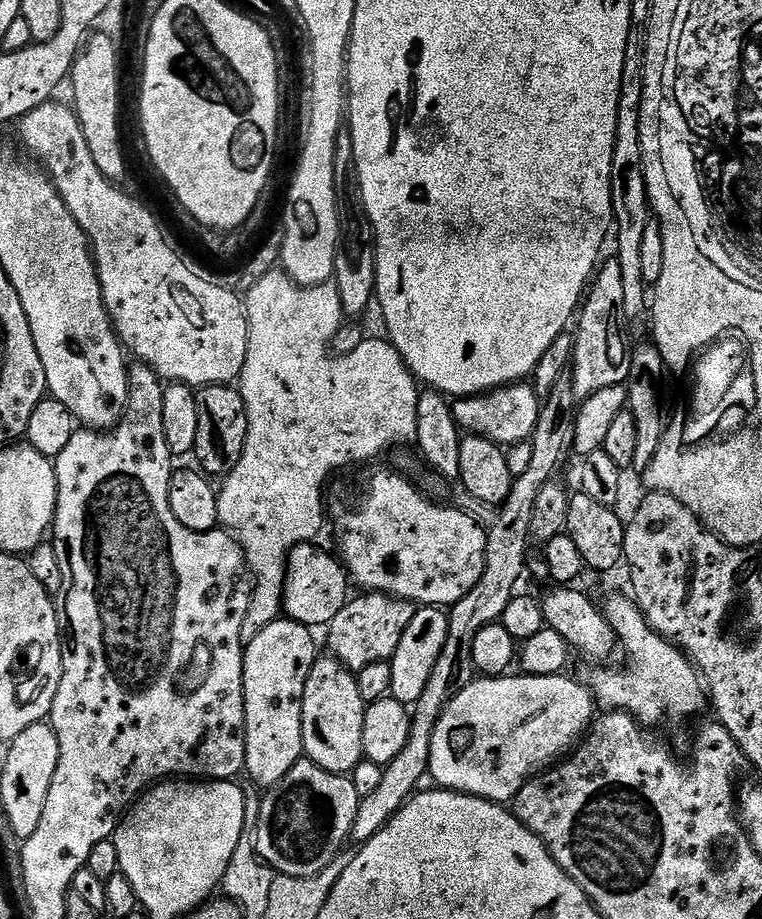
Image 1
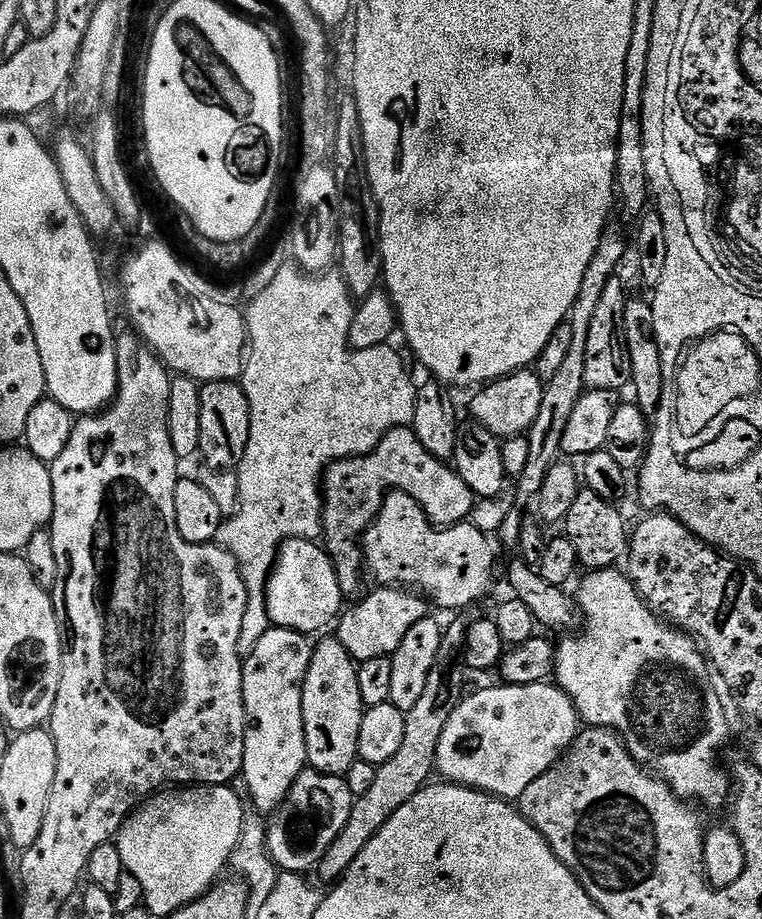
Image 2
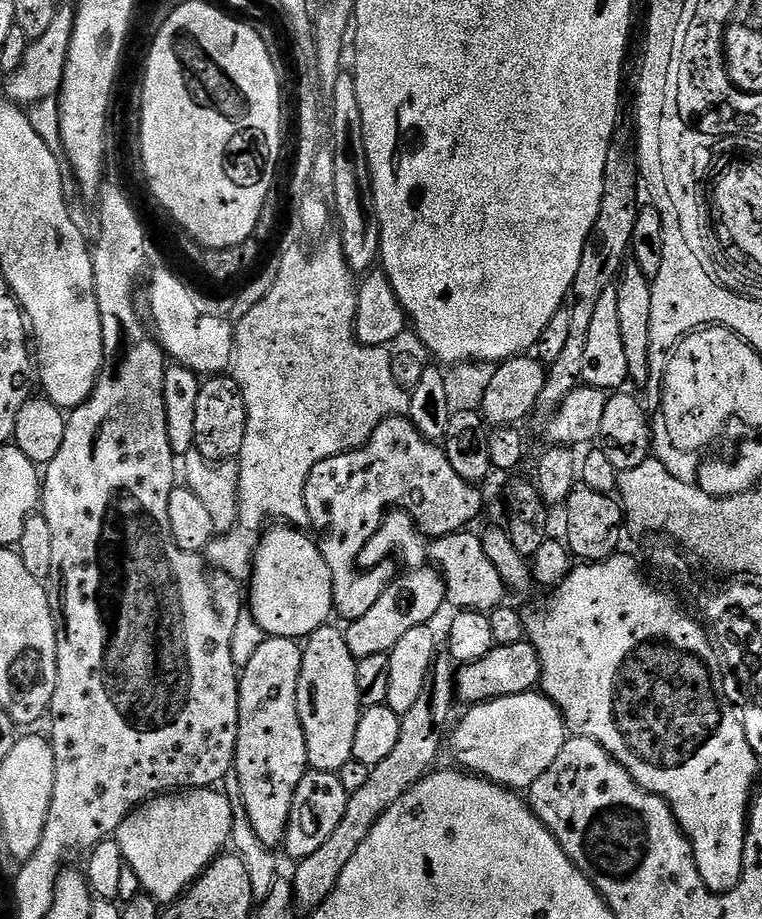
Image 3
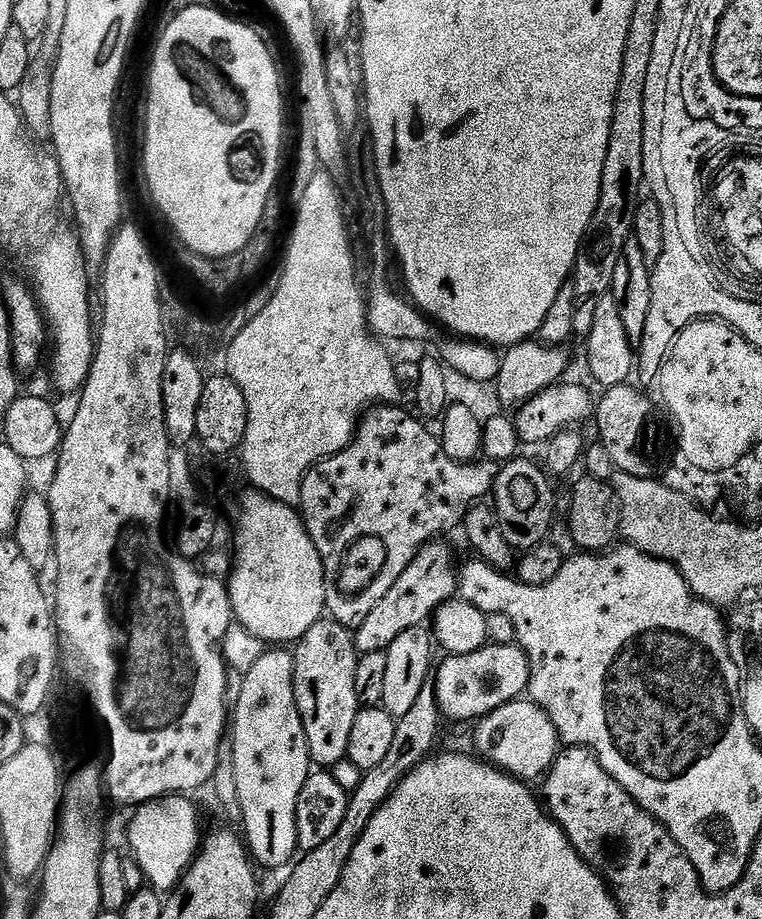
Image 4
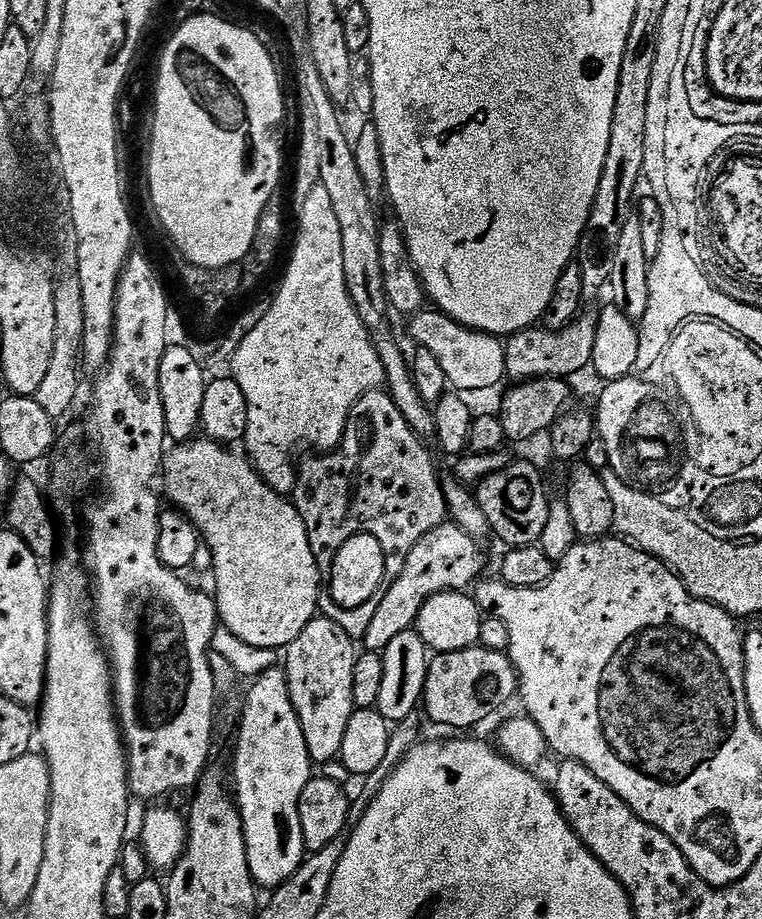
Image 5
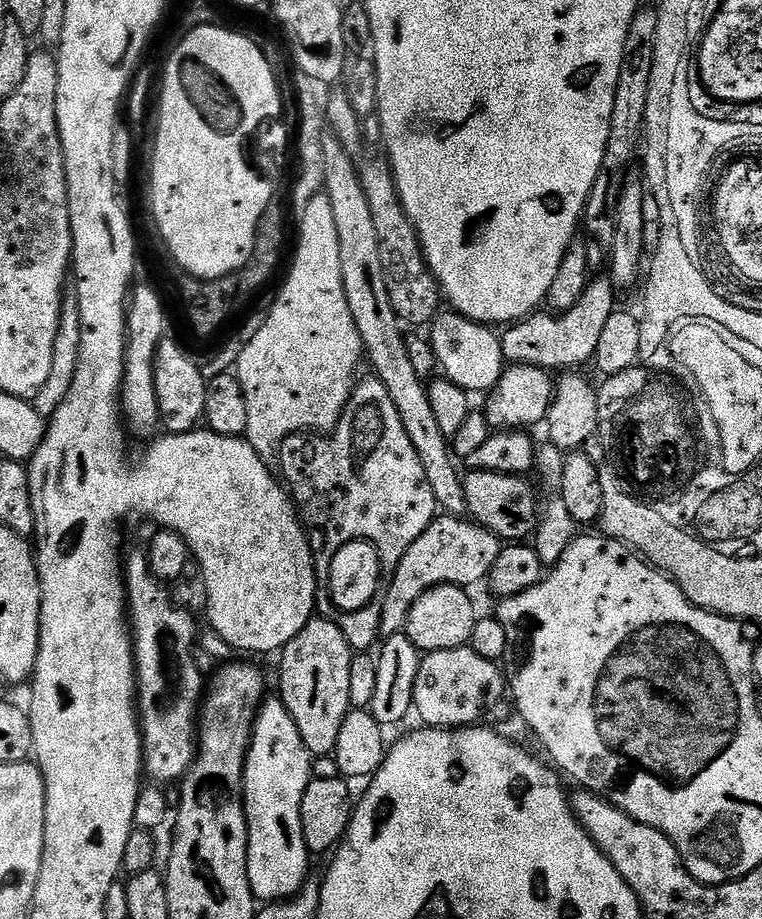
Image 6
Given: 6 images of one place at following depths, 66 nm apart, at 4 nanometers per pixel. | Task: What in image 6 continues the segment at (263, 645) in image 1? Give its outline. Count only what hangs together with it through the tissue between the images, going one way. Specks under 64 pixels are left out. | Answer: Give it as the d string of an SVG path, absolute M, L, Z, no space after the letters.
M279 698L265 699L256 713L256 725L252 728L252 741L244 763L244 813L248 823L248 877L252 894L260 902L287 900L296 895L309 879L310 853L302 834L302 794L314 779L313 755L302 742L294 718Z

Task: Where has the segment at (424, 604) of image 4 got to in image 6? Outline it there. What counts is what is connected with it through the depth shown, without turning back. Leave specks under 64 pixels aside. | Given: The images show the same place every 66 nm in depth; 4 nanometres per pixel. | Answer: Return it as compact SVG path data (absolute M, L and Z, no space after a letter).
M437 515L431 526L412 543L410 550L402 554L395 572L391 573L388 593L380 606L380 636L387 638L397 635L408 623L408 611L412 604L426 590L436 588L440 584L458 584L469 586L487 577L488 571L498 558L502 541L500 537L481 528L479 524L468 518Z

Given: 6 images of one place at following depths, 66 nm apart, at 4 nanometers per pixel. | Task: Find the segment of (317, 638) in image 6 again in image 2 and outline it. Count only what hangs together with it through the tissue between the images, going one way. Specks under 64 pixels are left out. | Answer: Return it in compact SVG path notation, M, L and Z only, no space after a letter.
M328 635L320 638L325 640L315 641L310 666L304 679L302 714L306 754L309 765L315 771L331 776L344 776L350 770L350 766L354 766L360 754L358 730L362 730L362 718L366 707L358 688L357 661L352 659L339 638Z

